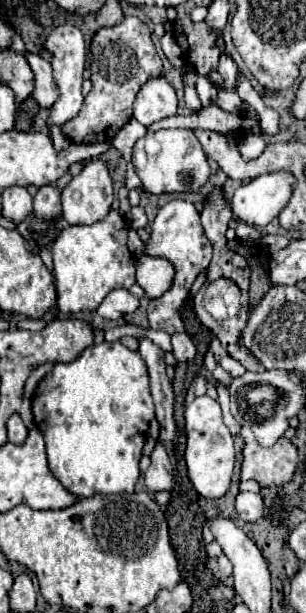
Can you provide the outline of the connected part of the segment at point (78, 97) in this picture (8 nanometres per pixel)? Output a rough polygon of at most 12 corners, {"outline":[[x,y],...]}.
{"outline":[[65,23],[45,49],[53,53],[59,99],[47,127],[73,119],[83,105],[85,39]]}

